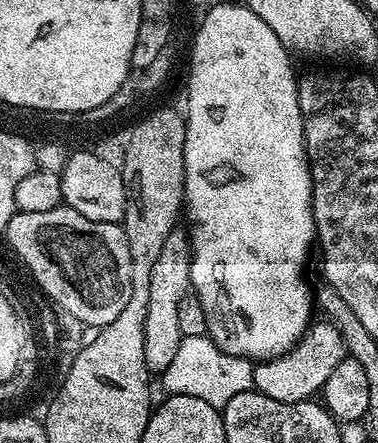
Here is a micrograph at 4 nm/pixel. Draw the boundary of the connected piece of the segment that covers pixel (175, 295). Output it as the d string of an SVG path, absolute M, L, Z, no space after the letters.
M175 229L168 241L164 241L164 249L160 249L160 257L156 257L156 265L152 265L150 274L148 317L144 317L144 361L147 371L162 373L180 349L183 338L179 322L180 307L190 290L190 241L185 230Z

